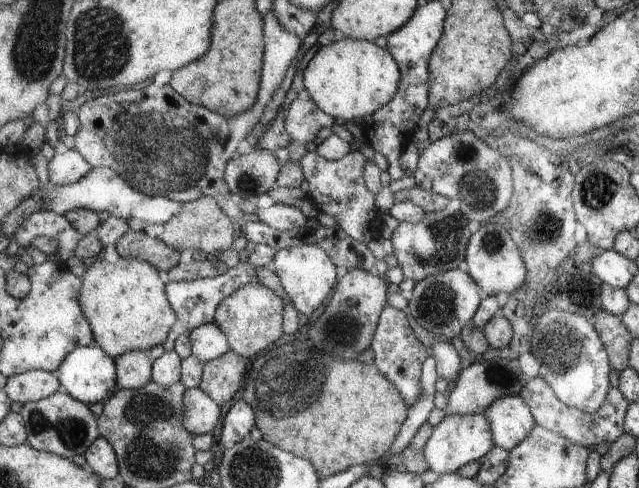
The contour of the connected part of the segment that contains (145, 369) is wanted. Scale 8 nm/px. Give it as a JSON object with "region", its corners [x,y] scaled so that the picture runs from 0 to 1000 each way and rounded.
{"region":[[[207,717],[180,734],[183,789],[188,795],[216,797],[235,781],[238,736],[232,717]]]}

